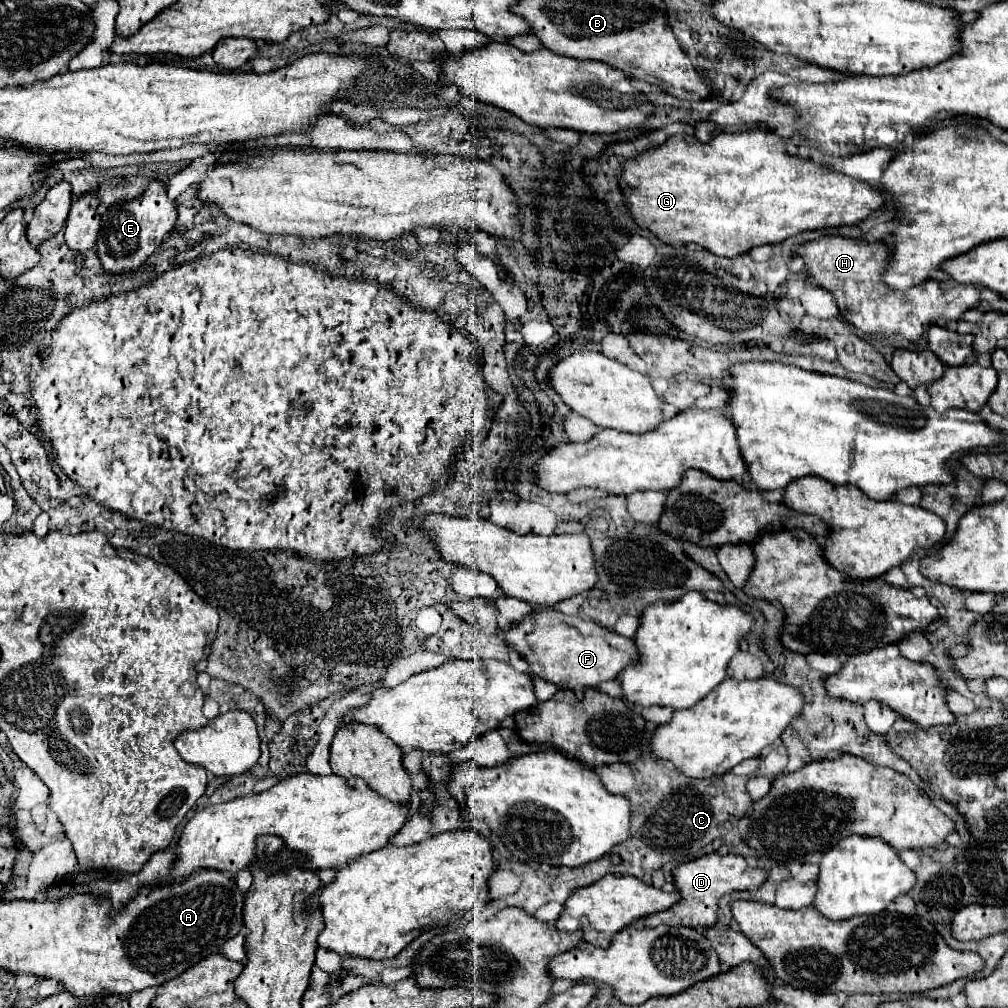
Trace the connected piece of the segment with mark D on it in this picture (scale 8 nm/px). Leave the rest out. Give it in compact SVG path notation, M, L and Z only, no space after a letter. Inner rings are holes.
M712 852L712 854L706 854L706 856L698 858L698 860L692 860L692 862L676 866L672 870L672 876L674 876L676 888L682 894L680 904L674 904L672 908L668 908L664 912L648 916L644 920L644 926L650 926L650 928L654 928L658 924L690 926L690 928L714 926L716 920L718 920L718 902L720 902L720 898L724 894L730 894L730 892L760 888L766 882L768 872L762 870L762 868L756 868L756 866L748 866L746 858L742 858L740 854L720 856L720 854Z

